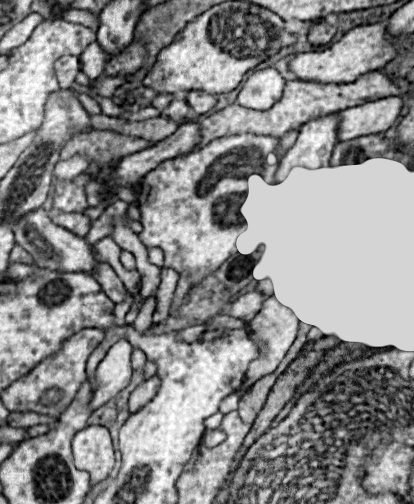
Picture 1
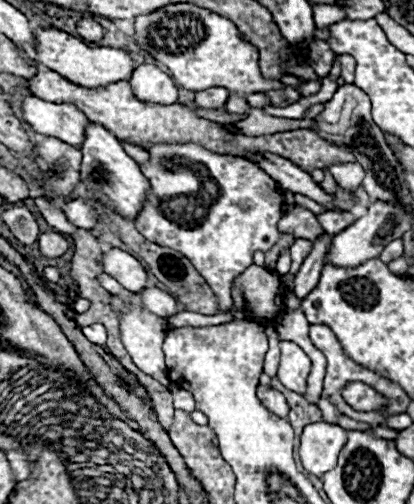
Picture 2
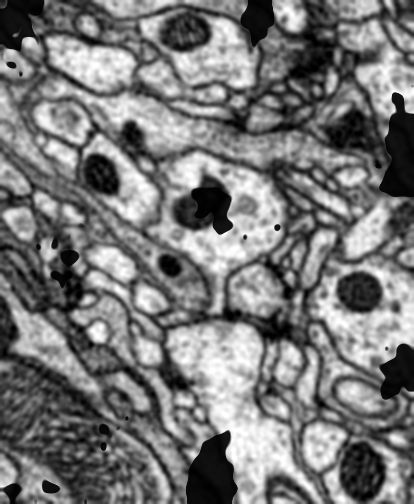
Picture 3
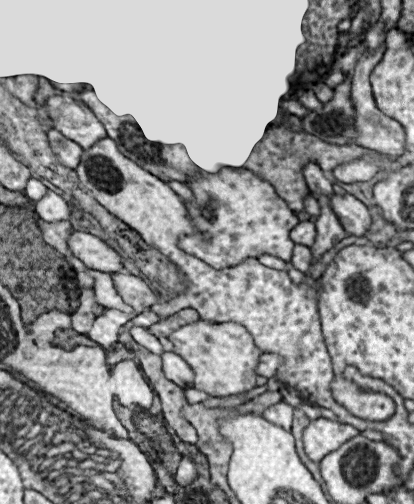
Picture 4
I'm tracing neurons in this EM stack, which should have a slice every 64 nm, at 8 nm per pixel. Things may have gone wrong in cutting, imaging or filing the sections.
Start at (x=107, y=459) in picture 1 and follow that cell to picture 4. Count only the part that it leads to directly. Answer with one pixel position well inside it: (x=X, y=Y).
(x=320, y=436)

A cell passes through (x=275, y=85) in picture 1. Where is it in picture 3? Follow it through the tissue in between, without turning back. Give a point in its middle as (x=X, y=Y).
(x=159, y=76)

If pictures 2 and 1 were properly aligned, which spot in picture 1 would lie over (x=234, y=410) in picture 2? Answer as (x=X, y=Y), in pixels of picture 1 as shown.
(x=179, y=410)

